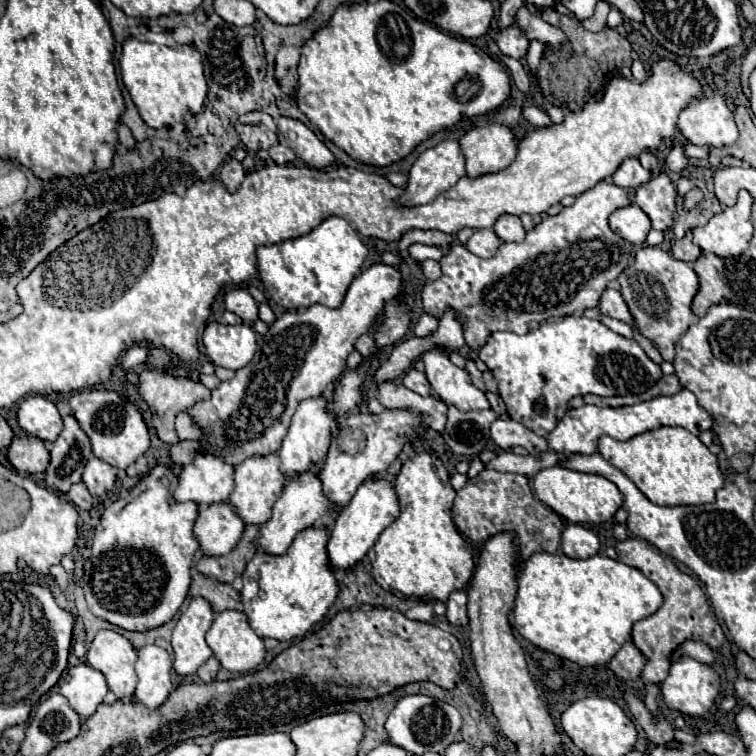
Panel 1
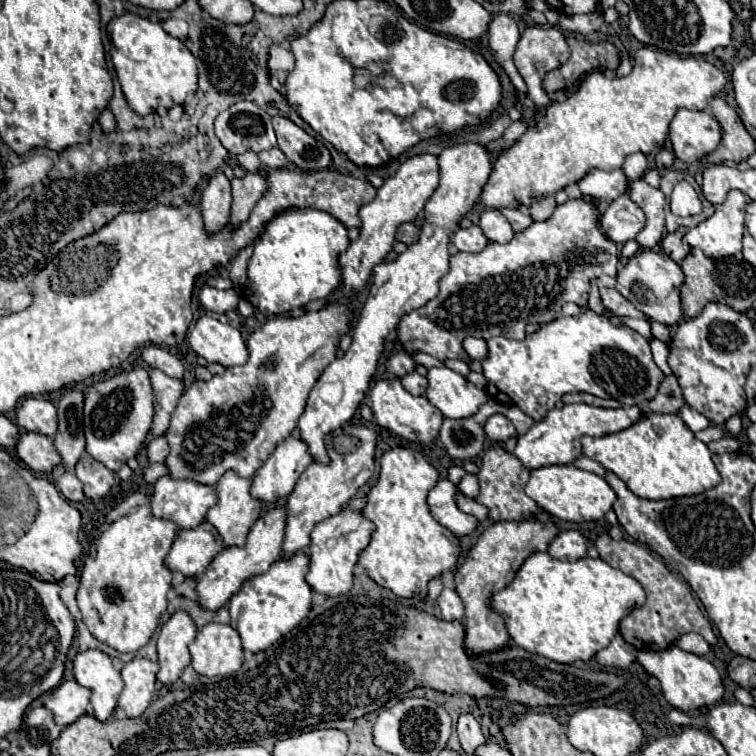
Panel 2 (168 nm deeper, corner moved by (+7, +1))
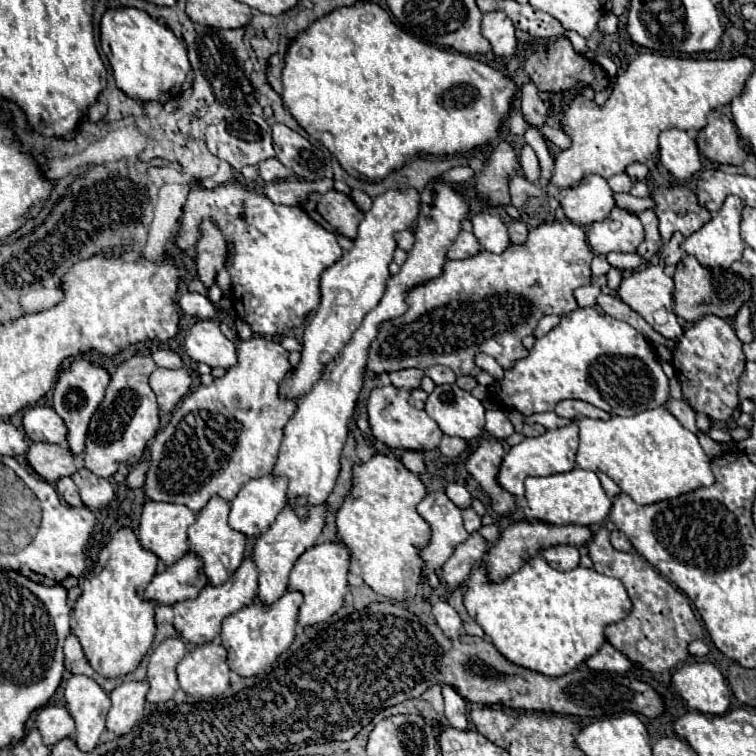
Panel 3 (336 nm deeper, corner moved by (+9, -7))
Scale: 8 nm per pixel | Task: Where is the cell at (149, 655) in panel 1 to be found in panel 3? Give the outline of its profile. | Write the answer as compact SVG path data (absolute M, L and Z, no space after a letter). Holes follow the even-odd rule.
M127 681L109 693L111 709L107 713L107 729L115 735L125 735L143 717L145 695L149 685L145 681Z

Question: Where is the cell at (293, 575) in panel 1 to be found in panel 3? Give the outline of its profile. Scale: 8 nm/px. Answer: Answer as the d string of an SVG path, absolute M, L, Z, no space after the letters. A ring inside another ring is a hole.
M289 591L269 609L265 609L261 603L253 603L237 611L235 615L227 617L221 629L221 645L227 649L229 669L241 677L255 677L265 667L273 665L295 639L295 625L301 603L303 595L297 591Z

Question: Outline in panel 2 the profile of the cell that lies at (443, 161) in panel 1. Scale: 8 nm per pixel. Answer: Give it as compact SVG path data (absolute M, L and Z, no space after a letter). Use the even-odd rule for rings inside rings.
M425 153L425 155L415 155L409 157L393 177L389 177L381 189L377 189L377 197L363 205L359 209L359 217L363 221L361 225L361 235L355 243L349 245L349 249L341 255L341 273L343 273L343 285L345 285L345 295L353 295L353 291L359 291L365 287L371 271L375 265L379 265L385 255L393 249L395 243L395 231L401 223L415 221L419 213L423 211L427 199L433 195L437 189L439 181L439 161L435 155Z

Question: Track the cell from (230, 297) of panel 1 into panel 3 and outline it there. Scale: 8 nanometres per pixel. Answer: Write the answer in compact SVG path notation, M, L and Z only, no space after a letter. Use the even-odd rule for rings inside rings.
M183 293L179 299L179 307L183 309L183 313L193 315L197 319L213 319L215 317L213 303L209 301L207 295L201 295L201 293Z

